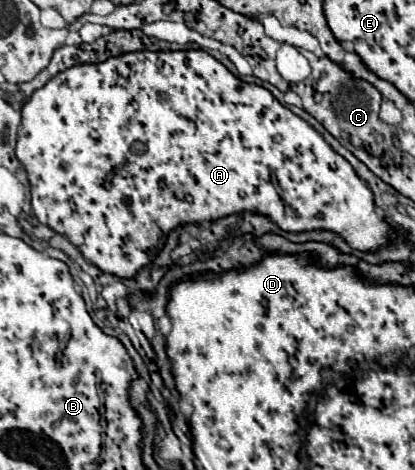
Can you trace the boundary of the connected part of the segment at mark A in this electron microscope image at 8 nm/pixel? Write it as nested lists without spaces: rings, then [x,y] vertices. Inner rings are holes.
[[[133,51],[117,57],[109,57],[103,63],[85,63],[69,67],[57,73],[47,85],[37,89],[23,107],[23,121],[17,135],[17,159],[23,163],[29,185],[31,185],[31,207],[35,217],[51,227],[55,233],[67,235],[73,245],[79,247],[83,257],[97,265],[105,273],[117,277],[133,277],[141,267],[151,263],[165,243],[165,235],[181,223],[203,223],[215,221],[237,211],[257,211],[269,215],[283,231],[309,231],[309,229],[331,229],[345,237],[345,241],[359,251],[375,251],[397,233],[389,223],[375,213],[373,193],[363,183],[353,167],[335,153],[329,143],[301,117],[283,107],[265,87],[255,83],[243,83],[227,67],[223,67],[209,53],[195,51]]]

